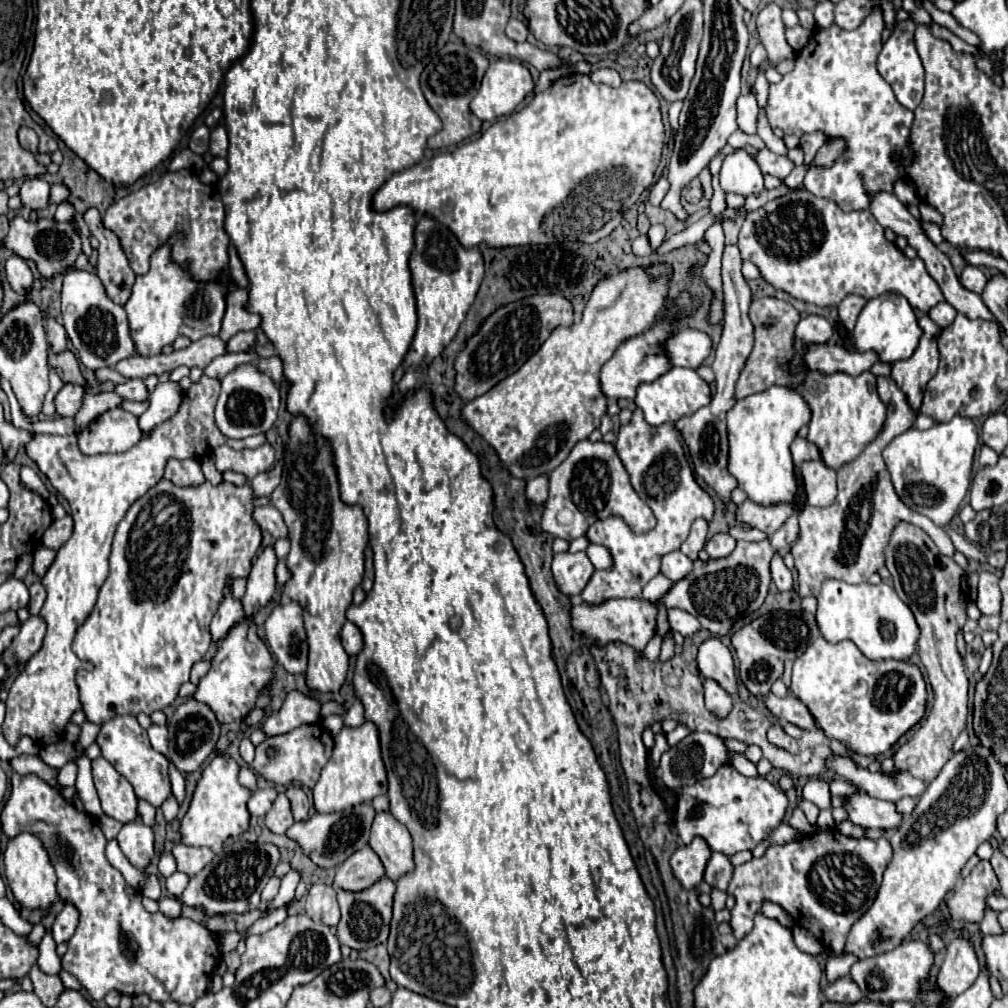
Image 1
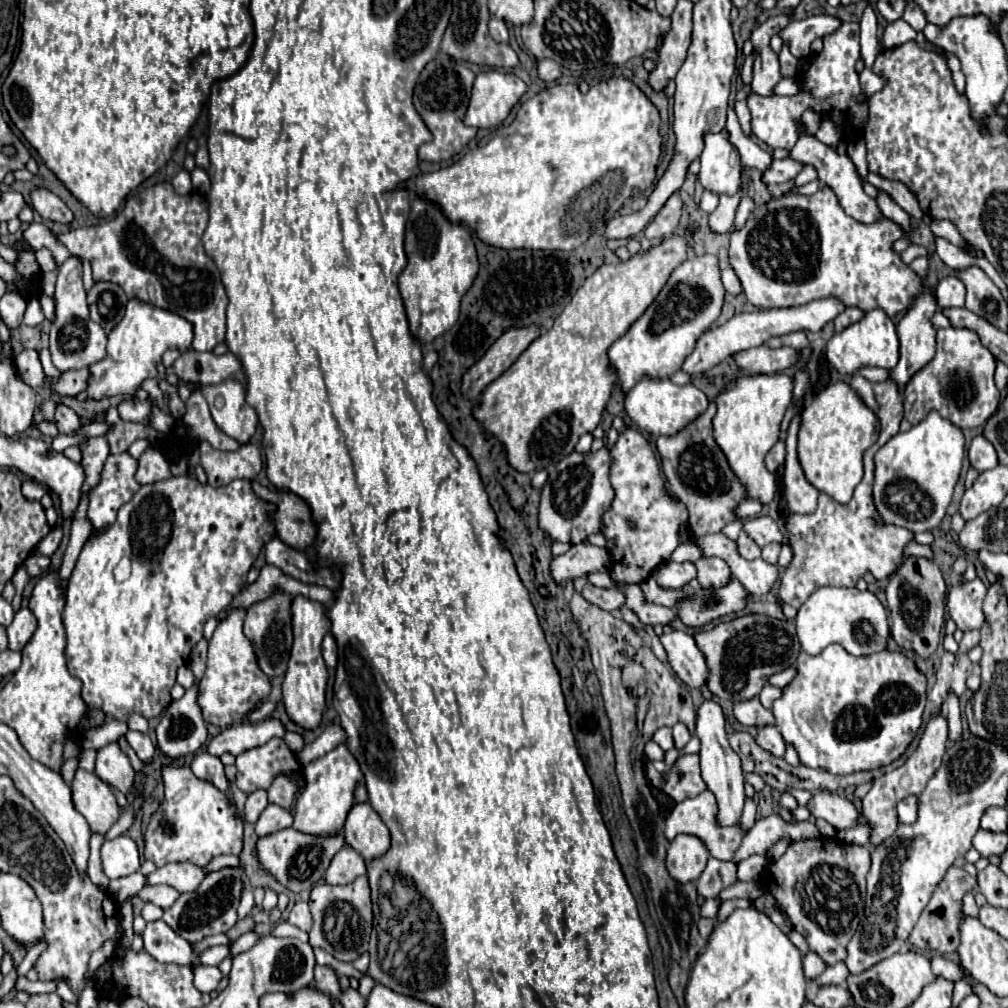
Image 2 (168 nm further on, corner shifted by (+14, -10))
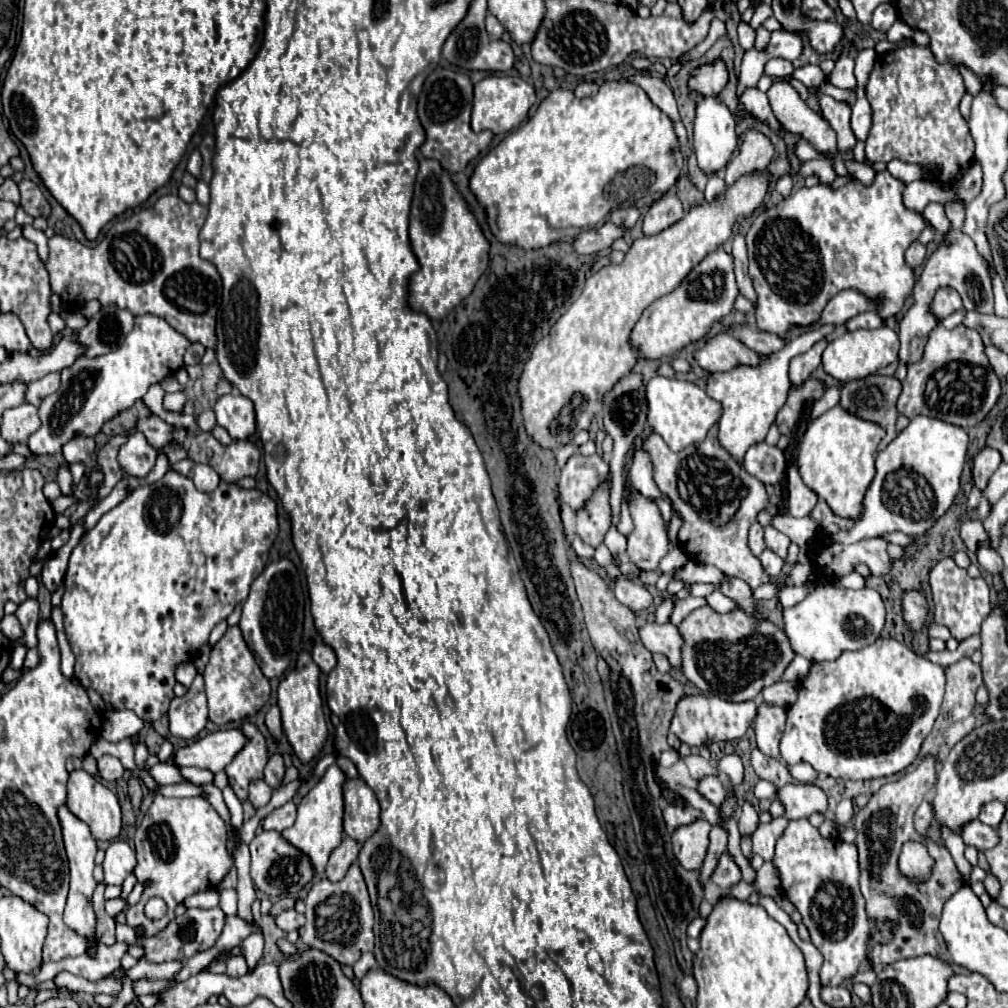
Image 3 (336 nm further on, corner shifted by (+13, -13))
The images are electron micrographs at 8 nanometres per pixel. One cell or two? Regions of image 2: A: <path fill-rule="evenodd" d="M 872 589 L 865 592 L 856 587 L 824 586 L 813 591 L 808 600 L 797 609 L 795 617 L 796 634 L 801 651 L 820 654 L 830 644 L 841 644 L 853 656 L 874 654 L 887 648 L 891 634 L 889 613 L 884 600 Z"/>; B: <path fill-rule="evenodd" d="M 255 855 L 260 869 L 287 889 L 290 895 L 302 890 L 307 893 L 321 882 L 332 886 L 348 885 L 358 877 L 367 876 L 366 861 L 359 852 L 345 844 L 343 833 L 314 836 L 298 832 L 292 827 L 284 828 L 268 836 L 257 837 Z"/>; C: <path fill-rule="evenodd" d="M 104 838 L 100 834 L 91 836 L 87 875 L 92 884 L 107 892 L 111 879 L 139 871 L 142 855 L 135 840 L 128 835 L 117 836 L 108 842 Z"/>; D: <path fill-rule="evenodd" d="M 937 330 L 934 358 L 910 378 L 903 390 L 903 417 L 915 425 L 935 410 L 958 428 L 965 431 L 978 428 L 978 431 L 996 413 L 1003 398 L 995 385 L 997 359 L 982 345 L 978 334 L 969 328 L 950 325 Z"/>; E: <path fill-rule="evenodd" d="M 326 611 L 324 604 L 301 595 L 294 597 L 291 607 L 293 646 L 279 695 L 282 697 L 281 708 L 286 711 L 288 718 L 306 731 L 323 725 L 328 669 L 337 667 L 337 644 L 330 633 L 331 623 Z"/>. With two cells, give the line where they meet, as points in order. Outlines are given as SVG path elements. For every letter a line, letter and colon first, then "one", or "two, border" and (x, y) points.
A: one
B: two, border (345, 845), (329, 861), (325, 870), (324, 881)
C: two, border (104, 841), (100, 846), (100, 865), (103, 872), (110, 879)
D: one
E: two, border (329, 632), (323, 637), (320, 644), (321, 654), (327, 669)

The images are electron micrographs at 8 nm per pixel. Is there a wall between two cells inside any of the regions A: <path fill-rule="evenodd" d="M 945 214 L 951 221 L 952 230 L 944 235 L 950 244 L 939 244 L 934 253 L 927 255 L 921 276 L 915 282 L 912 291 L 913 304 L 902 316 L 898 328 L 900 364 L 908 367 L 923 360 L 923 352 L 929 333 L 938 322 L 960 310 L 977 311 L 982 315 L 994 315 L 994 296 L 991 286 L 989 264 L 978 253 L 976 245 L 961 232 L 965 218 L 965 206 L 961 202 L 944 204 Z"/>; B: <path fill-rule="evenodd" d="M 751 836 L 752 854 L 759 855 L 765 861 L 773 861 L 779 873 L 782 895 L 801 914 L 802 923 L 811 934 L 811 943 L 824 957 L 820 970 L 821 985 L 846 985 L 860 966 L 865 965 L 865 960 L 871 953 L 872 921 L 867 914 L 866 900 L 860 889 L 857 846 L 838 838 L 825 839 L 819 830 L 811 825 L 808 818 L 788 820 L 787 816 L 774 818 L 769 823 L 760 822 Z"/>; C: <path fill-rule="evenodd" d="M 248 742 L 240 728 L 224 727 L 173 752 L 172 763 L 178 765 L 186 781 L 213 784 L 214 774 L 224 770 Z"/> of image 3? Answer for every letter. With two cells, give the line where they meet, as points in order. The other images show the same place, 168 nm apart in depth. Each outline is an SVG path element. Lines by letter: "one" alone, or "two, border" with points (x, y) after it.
A: two, border (964, 309), (956, 290), (943, 286), (932, 296), (931, 302), (932, 312), (939, 320)
B: two, border (789, 820), (776, 841), (772, 860)
C: two, border (179, 767), (196, 766), (208, 768), (213, 774)

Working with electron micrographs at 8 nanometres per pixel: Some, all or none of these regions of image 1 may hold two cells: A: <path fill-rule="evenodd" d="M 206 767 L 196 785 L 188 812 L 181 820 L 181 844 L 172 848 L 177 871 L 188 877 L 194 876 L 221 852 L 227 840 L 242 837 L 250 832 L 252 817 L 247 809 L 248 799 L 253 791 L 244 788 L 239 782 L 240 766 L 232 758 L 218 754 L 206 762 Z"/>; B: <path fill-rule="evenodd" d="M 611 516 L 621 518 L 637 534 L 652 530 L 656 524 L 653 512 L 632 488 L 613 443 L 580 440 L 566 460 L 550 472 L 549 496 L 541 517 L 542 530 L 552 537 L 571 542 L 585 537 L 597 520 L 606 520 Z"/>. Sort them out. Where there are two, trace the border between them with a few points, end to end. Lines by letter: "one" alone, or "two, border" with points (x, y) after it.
A: two, border (182, 843), (206, 846), (215, 852)
B: one

